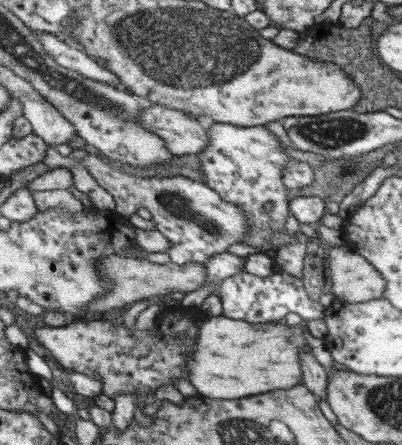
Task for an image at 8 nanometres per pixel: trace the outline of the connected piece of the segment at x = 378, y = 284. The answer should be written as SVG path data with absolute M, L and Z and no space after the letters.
M330 246L327 265L335 298L361 303L383 297L385 280L357 252L345 246Z

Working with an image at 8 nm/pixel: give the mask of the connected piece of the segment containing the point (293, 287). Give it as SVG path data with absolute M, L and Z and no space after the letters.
M280 268L267 278L259 278L245 271L241 274L231 274L220 282L216 294L220 298L224 317L253 324L282 322L287 312L295 312L305 320L321 319L324 312L319 302L309 299L305 294L303 282L299 278L289 276Z

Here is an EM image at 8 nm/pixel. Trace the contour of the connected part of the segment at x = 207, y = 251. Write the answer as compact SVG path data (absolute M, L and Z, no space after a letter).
M83 158L81 162L97 184L111 194L117 215L128 218L137 208L149 211L154 229L161 232L171 244L166 252L172 263L202 264L215 254L227 253L229 246L241 243L247 234L247 217L243 211L237 205L221 199L203 183L181 175L139 178L99 158Z

